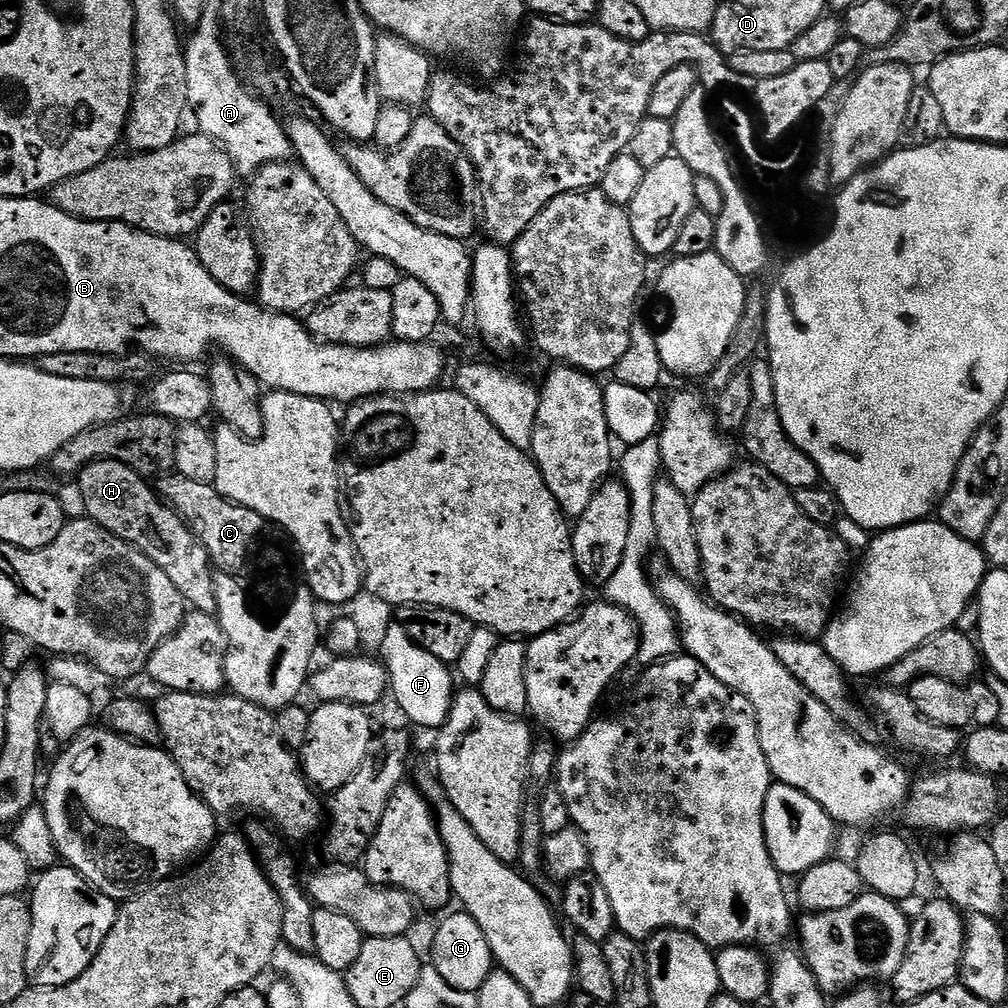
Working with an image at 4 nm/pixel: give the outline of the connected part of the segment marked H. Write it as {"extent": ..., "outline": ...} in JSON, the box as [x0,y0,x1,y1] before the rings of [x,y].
{"extent":[78,460,216,613],"outline":[[[96,460],[78,473],[82,494],[86,494],[86,516],[118,538],[142,550],[178,586],[185,601],[195,611],[215,613],[216,595],[212,590],[214,565],[204,544],[184,523],[184,519],[158,495],[145,477],[117,460]]]}

